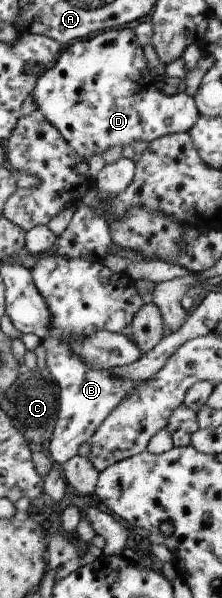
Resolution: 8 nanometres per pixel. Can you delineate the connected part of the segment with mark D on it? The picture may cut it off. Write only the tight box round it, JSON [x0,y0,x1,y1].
[33,27,201,161]

